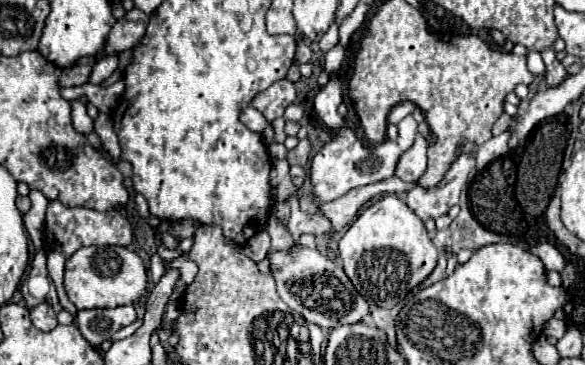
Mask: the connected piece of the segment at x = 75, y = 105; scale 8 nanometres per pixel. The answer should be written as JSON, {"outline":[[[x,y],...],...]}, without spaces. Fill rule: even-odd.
{"outline":[[[72,101],[72,125],[78,133],[82,135],[88,135],[92,129],[94,129],[94,123],[88,119],[88,113],[86,113],[86,105],[82,101]]]}

